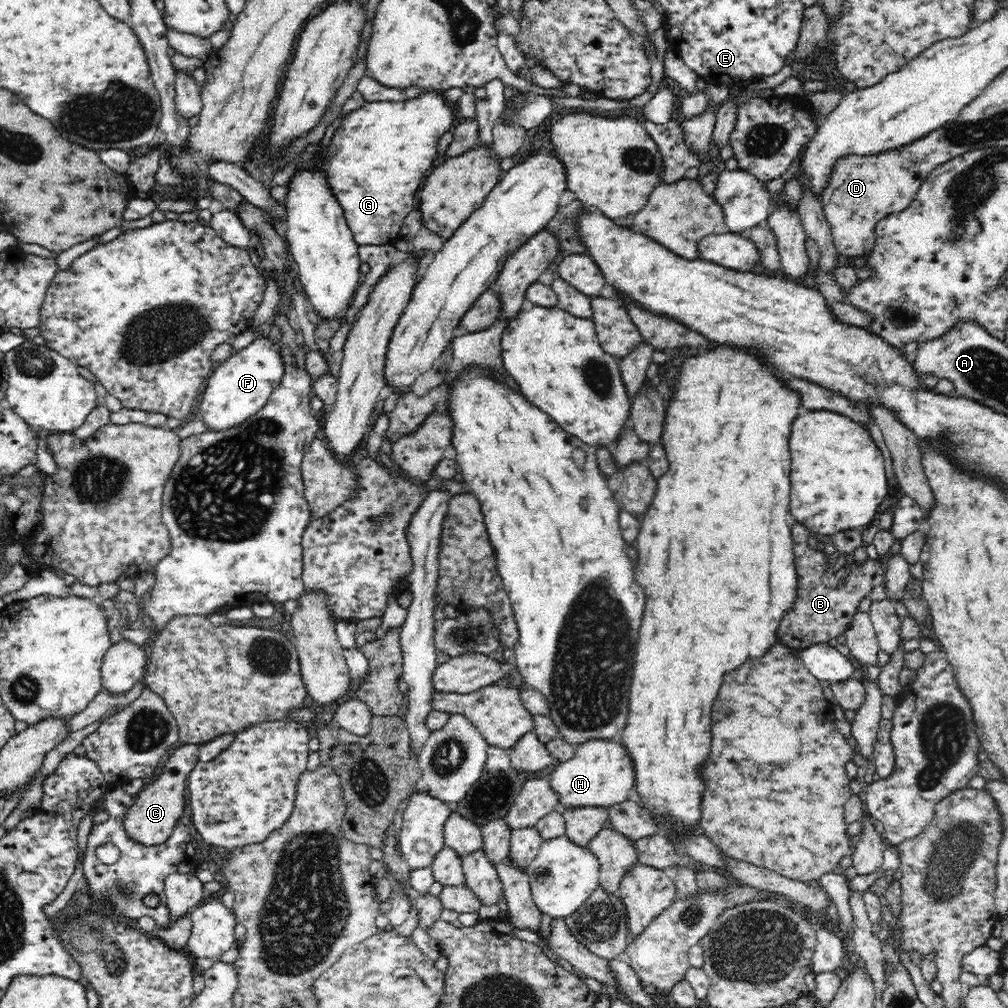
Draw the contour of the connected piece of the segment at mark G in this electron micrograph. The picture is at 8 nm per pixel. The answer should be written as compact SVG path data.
M432 90L408 102L365 102L344 117L326 150L324 169L359 246L392 244L398 238L424 178L436 164L438 141L451 131L454 120L454 108Z

